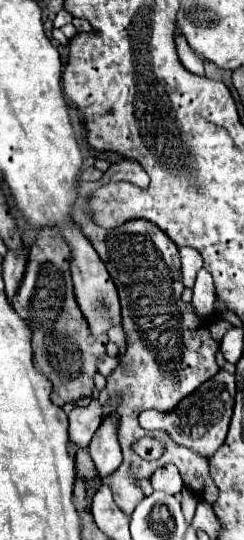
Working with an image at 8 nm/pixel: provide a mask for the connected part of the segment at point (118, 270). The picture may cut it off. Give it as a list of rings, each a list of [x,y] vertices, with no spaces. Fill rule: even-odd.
[[[80,182],[78,186],[78,202],[74,206],[74,222],[82,228],[82,234],[90,240],[90,244],[94,246],[94,250],[98,252],[98,256],[102,258],[102,262],[106,264],[116,288],[118,288],[118,296],[120,296],[120,306],[122,306],[122,326],[124,326],[124,334],[126,334],[126,356],[118,356],[118,366],[116,370],[106,378],[106,388],[110,392],[110,396],[118,396],[120,394],[120,404],[116,408],[116,412],[120,414],[120,428],[118,428],[118,440],[120,440],[120,446],[122,446],[122,454],[124,454],[124,462],[122,466],[112,472],[110,476],[106,476],[106,480],[102,480],[104,484],[108,484],[114,492],[114,502],[120,506],[120,510],[124,514],[132,514],[132,510],[136,508],[136,504],[140,504],[144,500],[144,492],[136,486],[136,480],[138,476],[152,476],[152,472],[168,462],[172,462],[178,470],[180,470],[180,476],[182,480],[194,490],[194,494],[210,504],[216,502],[218,498],[218,488],[216,484],[212,482],[210,478],[210,472],[208,472],[208,460],[198,456],[196,452],[184,448],[184,446],[178,446],[176,442],[172,442],[172,438],[166,434],[166,432],[148,432],[144,430],[136,420],[140,416],[142,410],[170,410],[174,408],[182,398],[186,398],[190,392],[194,392],[202,382],[210,380],[220,368],[216,364],[216,358],[214,354],[218,352],[218,342],[212,340],[212,336],[208,334],[208,320],[196,316],[192,312],[192,304],[184,304],[182,302],[182,290],[184,290],[184,284],[182,280],[178,280],[178,246],[152,222],[148,220],[130,220],[126,222],[124,226],[118,226],[114,230],[106,230],[106,228],[100,228],[96,226],[90,216],[86,214],[84,210],[84,198],[86,198],[86,192],[90,192],[90,182]],[[142,436],[154,436],[158,440],[162,440],[166,444],[166,452],[164,456],[158,460],[158,462],[146,462],[144,458],[140,458],[132,446],[136,440],[140,440]]]

